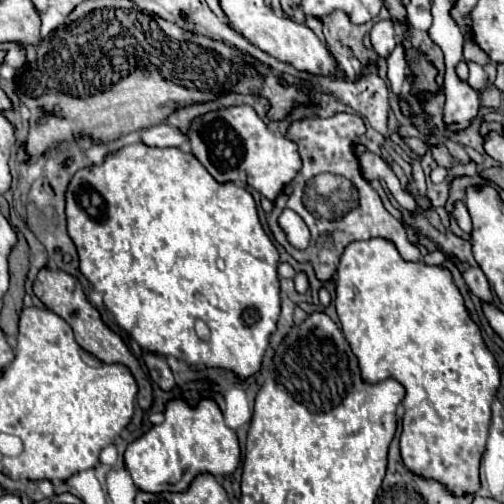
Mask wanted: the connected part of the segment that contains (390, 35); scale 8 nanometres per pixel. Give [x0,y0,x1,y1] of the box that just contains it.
[371,21,397,57]

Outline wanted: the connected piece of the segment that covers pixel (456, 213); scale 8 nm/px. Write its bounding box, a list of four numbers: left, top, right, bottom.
[451,201,471,233]

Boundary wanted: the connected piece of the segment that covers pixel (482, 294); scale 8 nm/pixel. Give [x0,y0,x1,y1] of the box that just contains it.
[461,267,493,303]

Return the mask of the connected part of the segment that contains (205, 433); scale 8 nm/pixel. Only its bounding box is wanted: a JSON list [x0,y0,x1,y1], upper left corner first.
[125,397,239,493]

